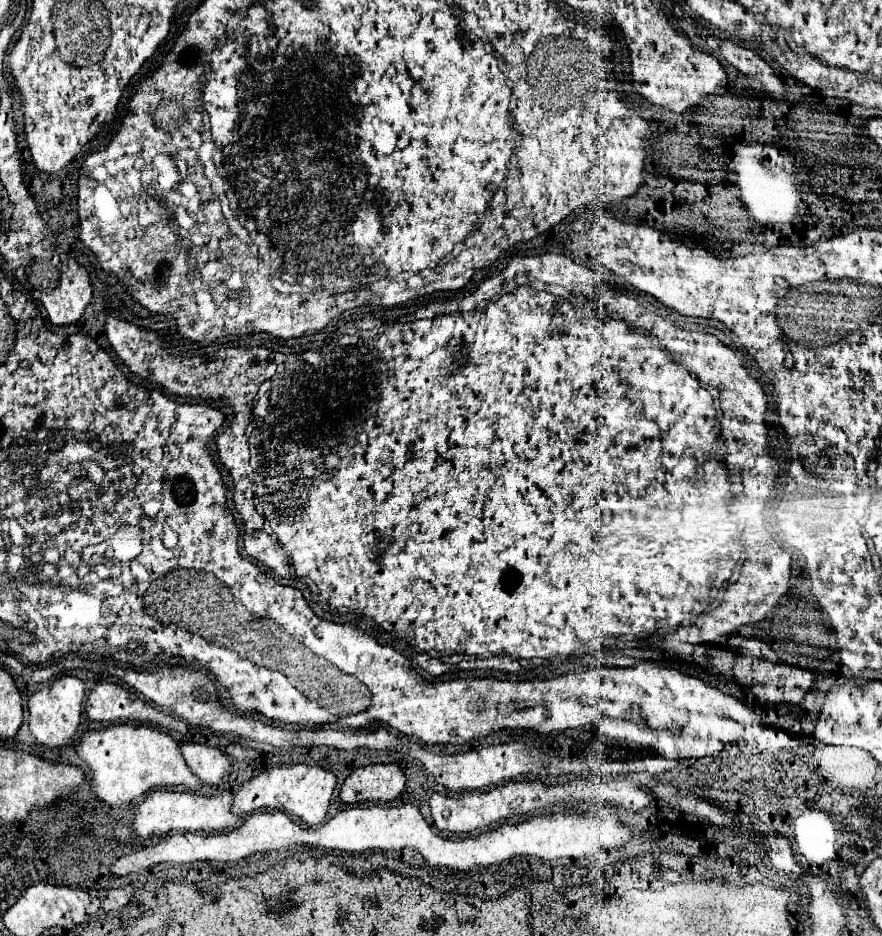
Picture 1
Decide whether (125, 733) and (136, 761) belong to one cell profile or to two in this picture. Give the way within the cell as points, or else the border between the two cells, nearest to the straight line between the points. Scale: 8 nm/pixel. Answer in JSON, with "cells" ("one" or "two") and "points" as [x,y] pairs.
{"cells":"one","points":[[129,747]]}

